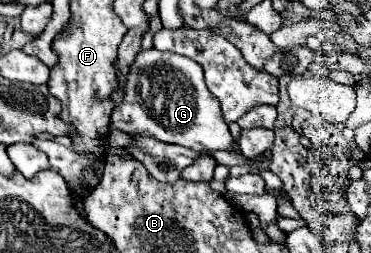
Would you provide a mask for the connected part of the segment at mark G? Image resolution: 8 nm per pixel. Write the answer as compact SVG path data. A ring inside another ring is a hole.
M155 48L141 50L129 66L123 102L115 106L111 124L127 134L149 132L161 142L179 144L195 152L235 150L235 140L223 120L221 104L207 90L201 76L201 66L181 54L161 52Z

